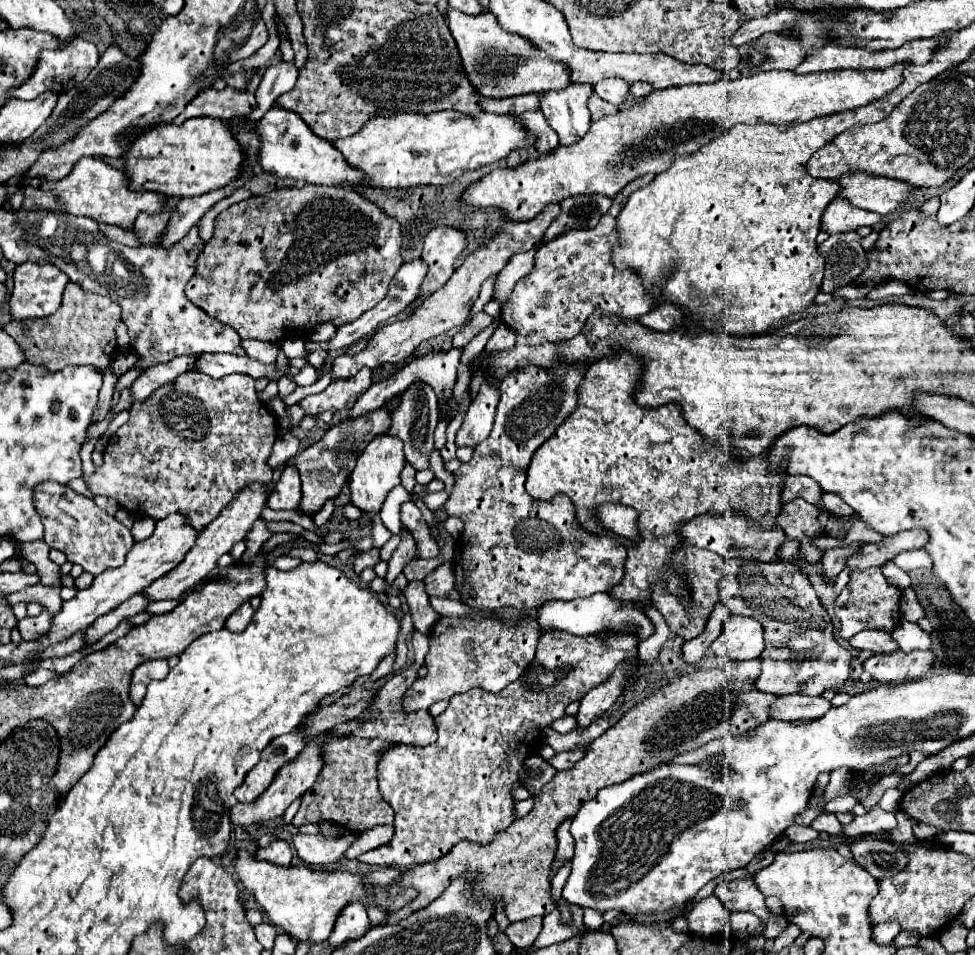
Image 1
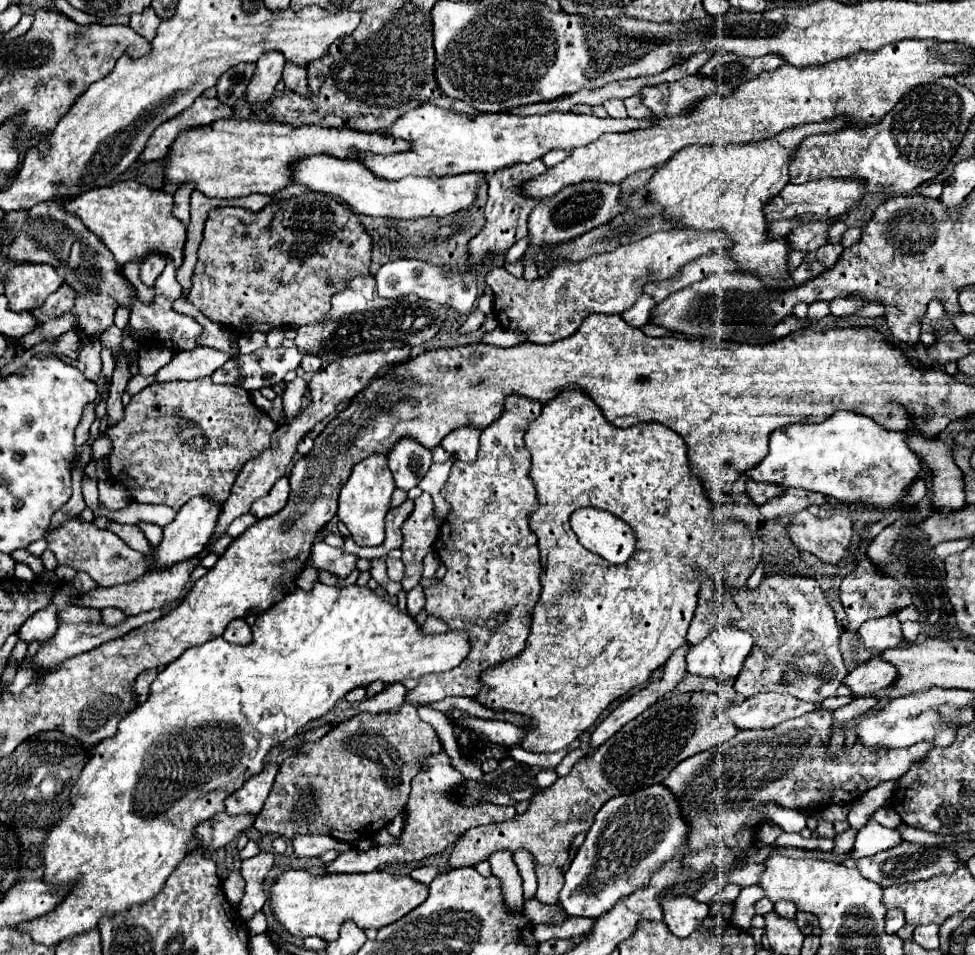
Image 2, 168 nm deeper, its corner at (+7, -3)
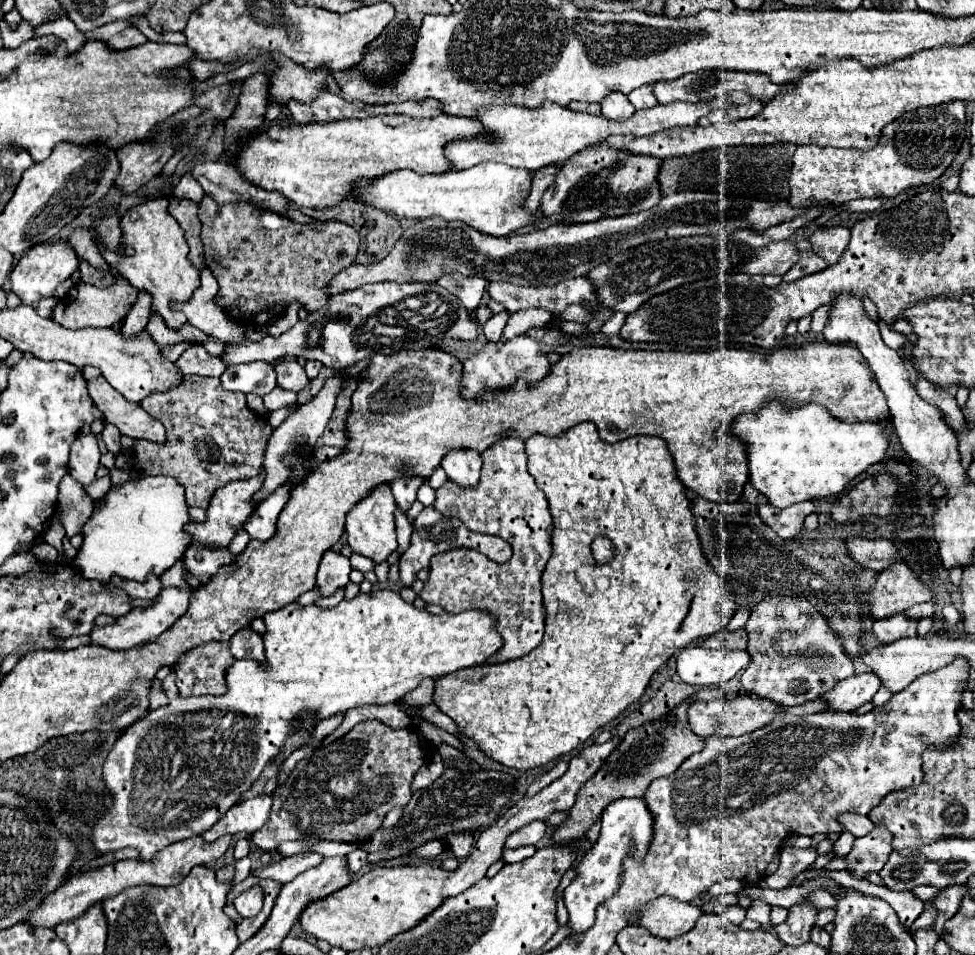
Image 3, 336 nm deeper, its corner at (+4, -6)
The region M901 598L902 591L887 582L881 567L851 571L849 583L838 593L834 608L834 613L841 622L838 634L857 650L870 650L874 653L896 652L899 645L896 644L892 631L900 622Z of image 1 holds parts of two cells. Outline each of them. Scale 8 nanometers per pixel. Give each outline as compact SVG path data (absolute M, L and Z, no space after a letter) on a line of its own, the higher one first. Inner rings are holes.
M870 567L866 571L851 571L849 583L841 593L838 593L834 608L834 613L841 622L838 634L849 641L852 636L867 629L894 631L900 622L901 598L902 591L887 582L881 567Z
M867 629L859 632L851 637L849 644L854 649L870 650L874 653L890 653L899 649L892 632L880 631L880 629Z

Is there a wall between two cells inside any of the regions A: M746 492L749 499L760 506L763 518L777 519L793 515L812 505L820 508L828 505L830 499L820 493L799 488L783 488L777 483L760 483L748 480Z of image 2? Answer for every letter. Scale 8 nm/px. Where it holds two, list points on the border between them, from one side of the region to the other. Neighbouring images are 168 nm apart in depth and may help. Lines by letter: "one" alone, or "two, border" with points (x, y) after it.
A: two, border (787, 488), (781, 496), (770, 499), (760, 506)

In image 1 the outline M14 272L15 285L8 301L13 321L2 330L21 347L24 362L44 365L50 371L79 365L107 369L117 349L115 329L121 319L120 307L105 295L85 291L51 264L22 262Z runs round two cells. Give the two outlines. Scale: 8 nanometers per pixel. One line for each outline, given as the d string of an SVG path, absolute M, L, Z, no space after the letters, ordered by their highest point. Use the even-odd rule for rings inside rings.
M22 262L16 266L13 281L15 283L9 302L13 321L38 319L56 312L62 304L62 297L70 281L65 272L51 264Z
M69 281L56 312L38 319L11 321L2 330L21 347L24 362L29 364L44 365L50 371L79 365L104 370L117 349L115 329L120 319L120 307L111 298L85 291Z

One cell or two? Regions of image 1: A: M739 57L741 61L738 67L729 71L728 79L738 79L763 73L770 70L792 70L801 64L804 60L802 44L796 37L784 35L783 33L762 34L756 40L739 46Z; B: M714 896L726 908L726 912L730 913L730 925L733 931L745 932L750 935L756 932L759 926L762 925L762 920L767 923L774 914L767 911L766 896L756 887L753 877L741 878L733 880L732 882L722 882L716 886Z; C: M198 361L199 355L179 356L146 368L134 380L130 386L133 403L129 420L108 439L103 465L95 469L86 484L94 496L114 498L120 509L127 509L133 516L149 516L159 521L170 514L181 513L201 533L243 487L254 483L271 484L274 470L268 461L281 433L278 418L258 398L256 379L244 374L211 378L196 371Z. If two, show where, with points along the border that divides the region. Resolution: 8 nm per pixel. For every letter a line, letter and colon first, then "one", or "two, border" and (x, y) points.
A: one
B: two, border (730, 913), (749, 911), (761, 920)
C: two, border (195, 371), (186, 371), (169, 383), (159, 386), (144, 399), (133, 402)

